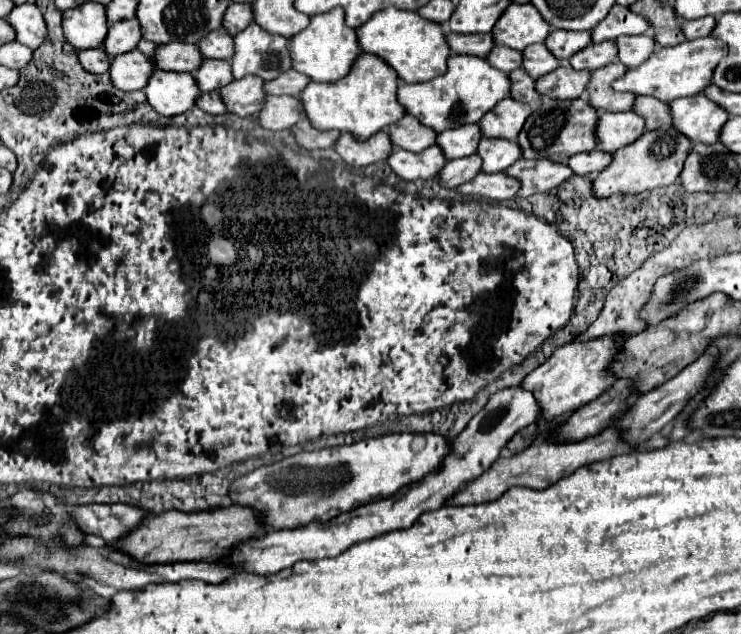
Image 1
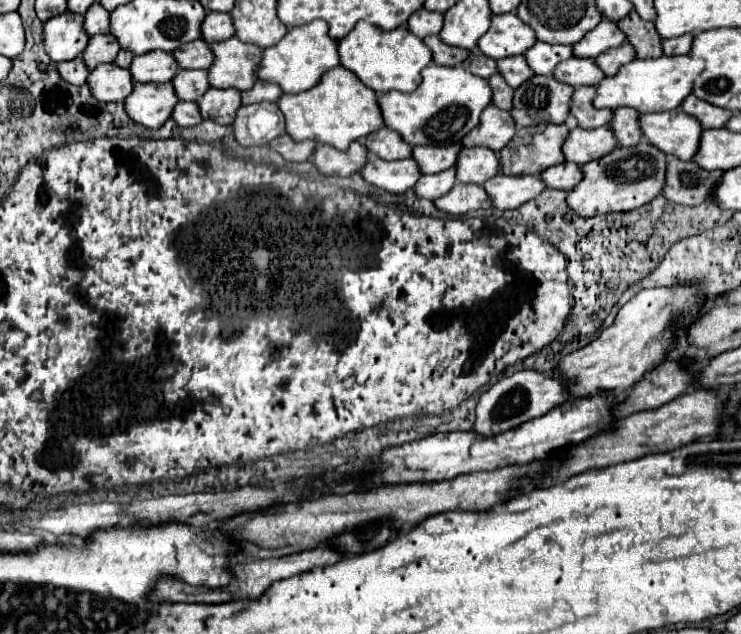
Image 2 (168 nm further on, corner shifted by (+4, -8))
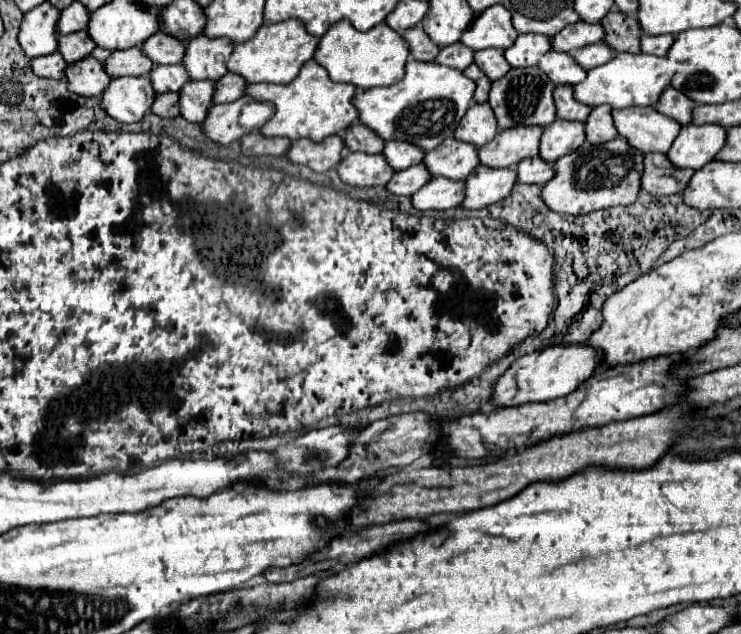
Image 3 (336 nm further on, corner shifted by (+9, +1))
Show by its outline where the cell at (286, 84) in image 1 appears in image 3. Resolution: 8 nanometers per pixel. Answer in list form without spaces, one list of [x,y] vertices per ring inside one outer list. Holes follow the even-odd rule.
[[[226,73],[224,77],[220,77],[214,83],[212,103],[230,103],[230,101],[236,101],[238,97],[244,95],[244,87],[246,87],[246,81],[242,77],[238,77],[236,73]]]

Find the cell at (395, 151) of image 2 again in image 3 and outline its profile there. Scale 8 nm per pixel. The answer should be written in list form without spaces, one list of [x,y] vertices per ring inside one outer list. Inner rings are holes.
[[[354,121],[346,131],[344,131],[344,145],[348,151],[364,151],[364,153],[382,153],[384,143],[376,133],[370,129],[362,127],[362,123]]]

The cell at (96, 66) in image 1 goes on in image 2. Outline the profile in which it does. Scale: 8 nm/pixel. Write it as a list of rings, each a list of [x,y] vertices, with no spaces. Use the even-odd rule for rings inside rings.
[[[75,58],[75,60],[69,60],[69,62],[59,62],[57,70],[59,70],[61,78],[69,84],[77,84],[77,86],[87,84],[89,70],[87,70],[87,66],[83,64],[81,58]]]

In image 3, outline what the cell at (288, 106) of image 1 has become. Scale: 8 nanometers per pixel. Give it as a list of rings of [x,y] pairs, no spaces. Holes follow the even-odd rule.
[[[238,99],[232,103],[212,105],[202,123],[202,133],[218,145],[230,145],[246,133],[258,131],[274,113],[270,103],[260,103],[254,99]]]

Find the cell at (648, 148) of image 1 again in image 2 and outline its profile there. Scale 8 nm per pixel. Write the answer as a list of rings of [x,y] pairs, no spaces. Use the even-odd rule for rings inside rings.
[[[641,142],[635,148],[617,148],[611,154],[587,162],[583,170],[583,180],[567,196],[567,204],[583,218],[591,218],[607,212],[627,212],[651,202],[663,192],[667,168],[667,154],[655,150],[649,142]]]

